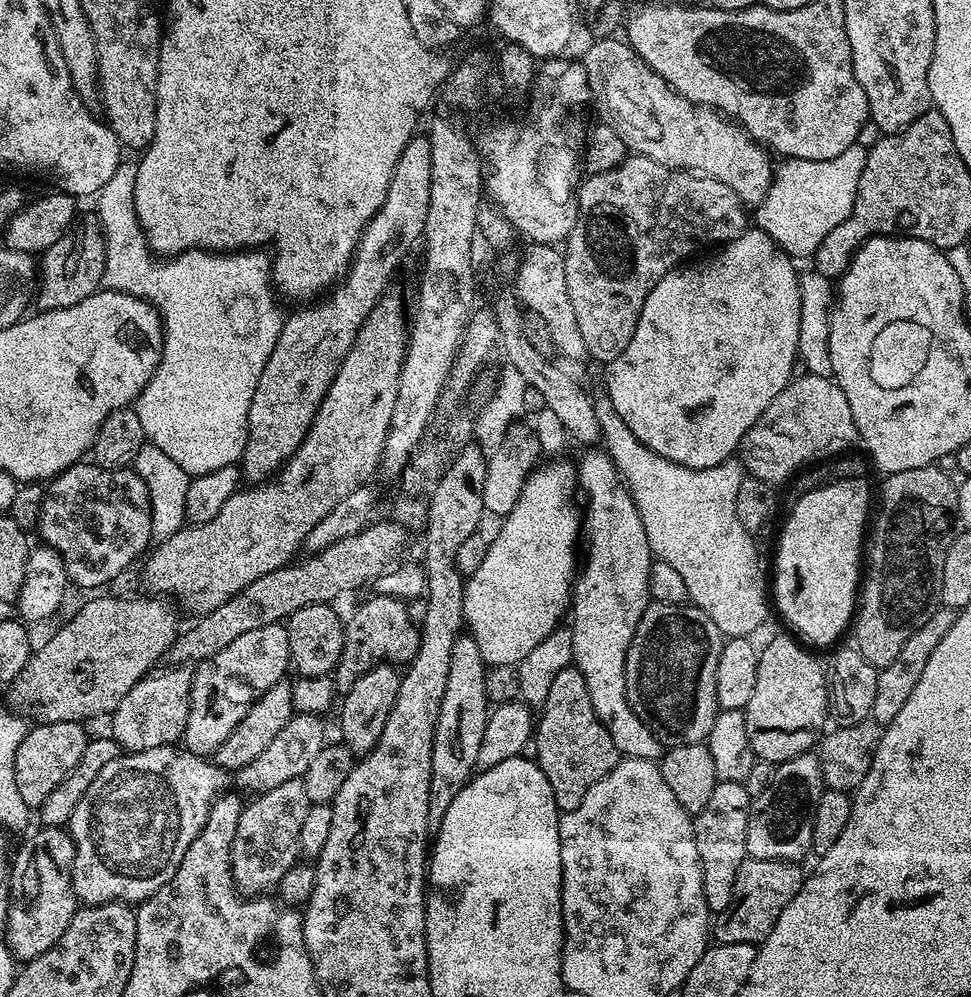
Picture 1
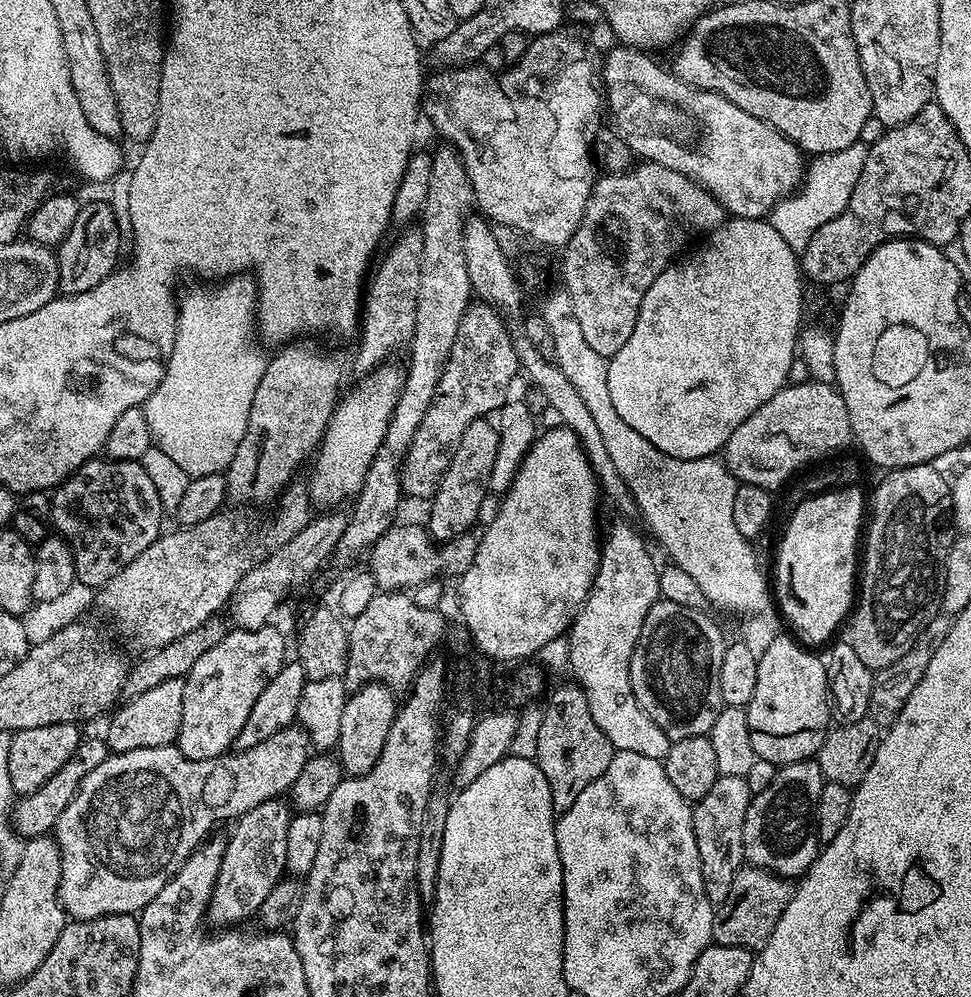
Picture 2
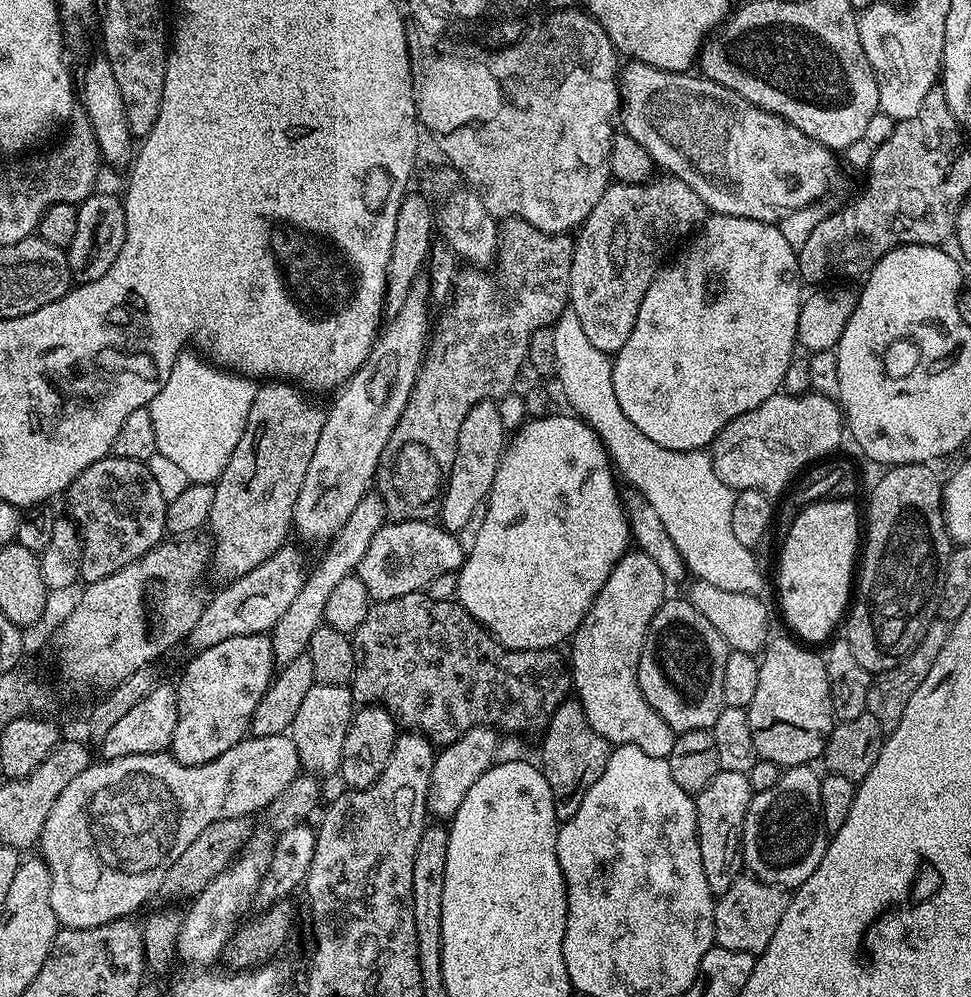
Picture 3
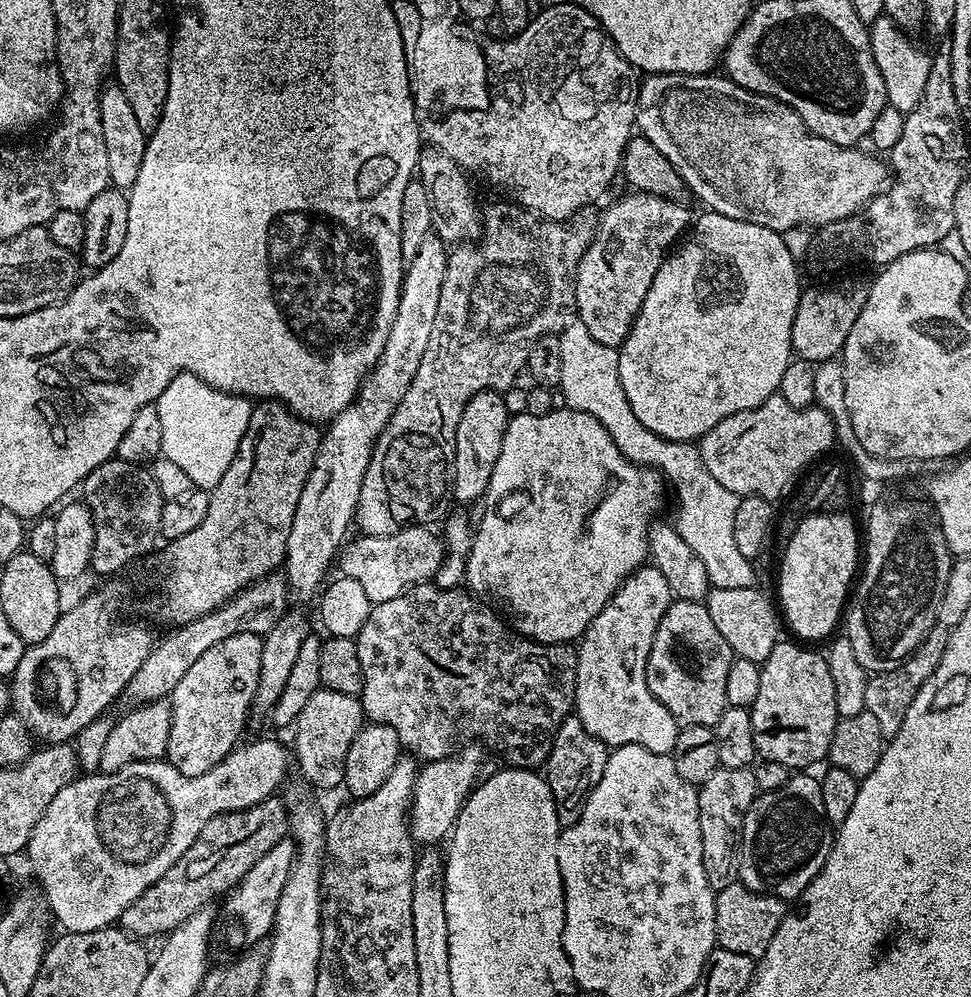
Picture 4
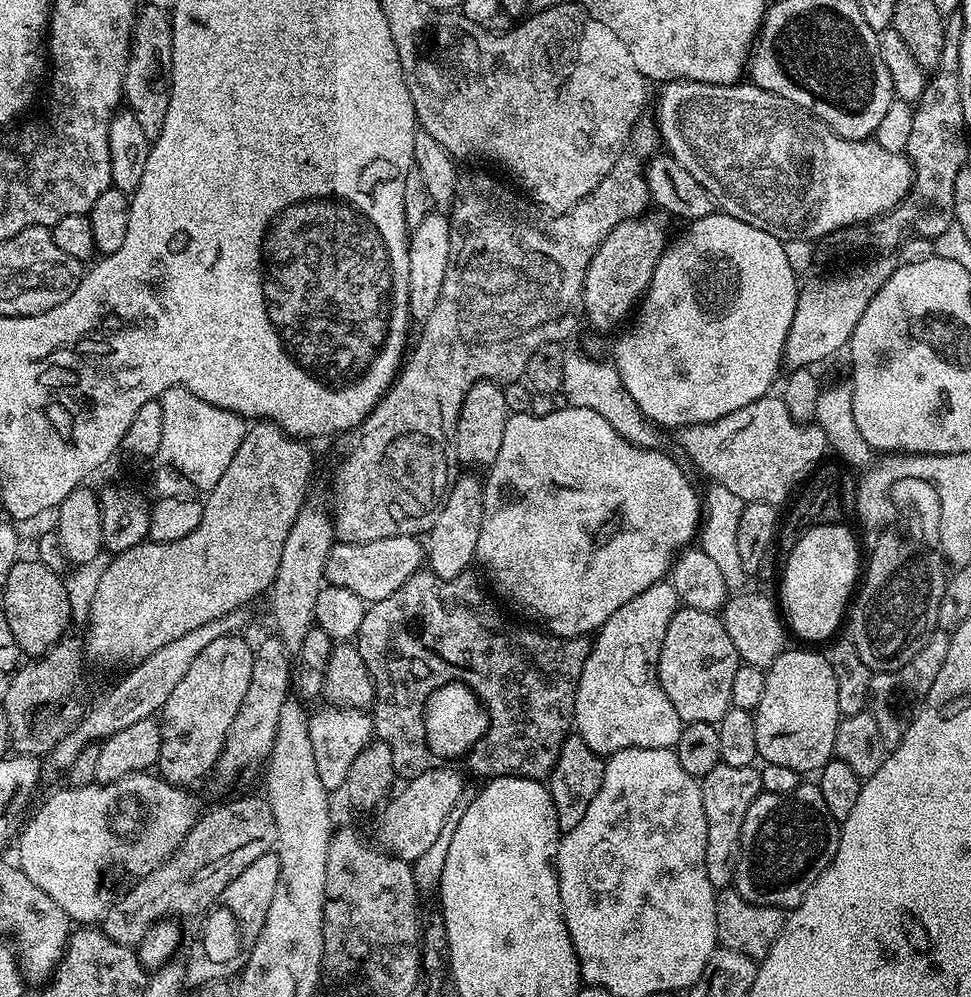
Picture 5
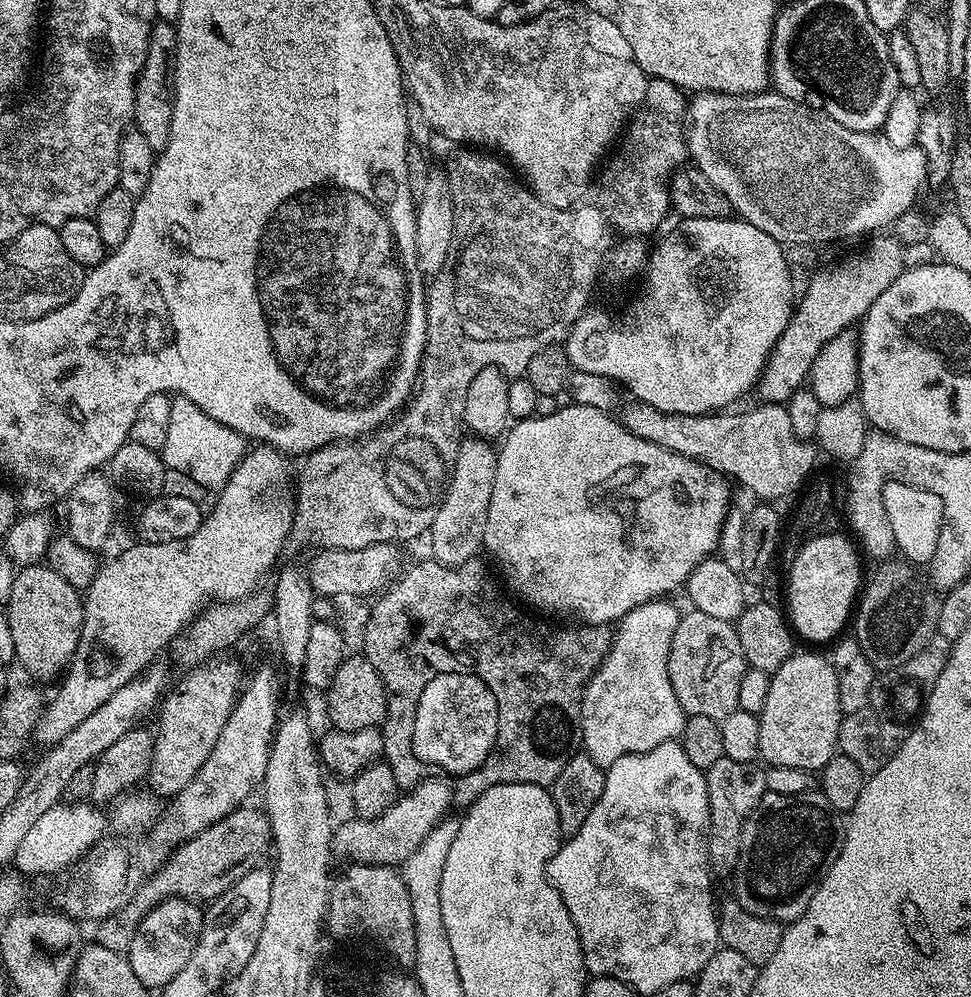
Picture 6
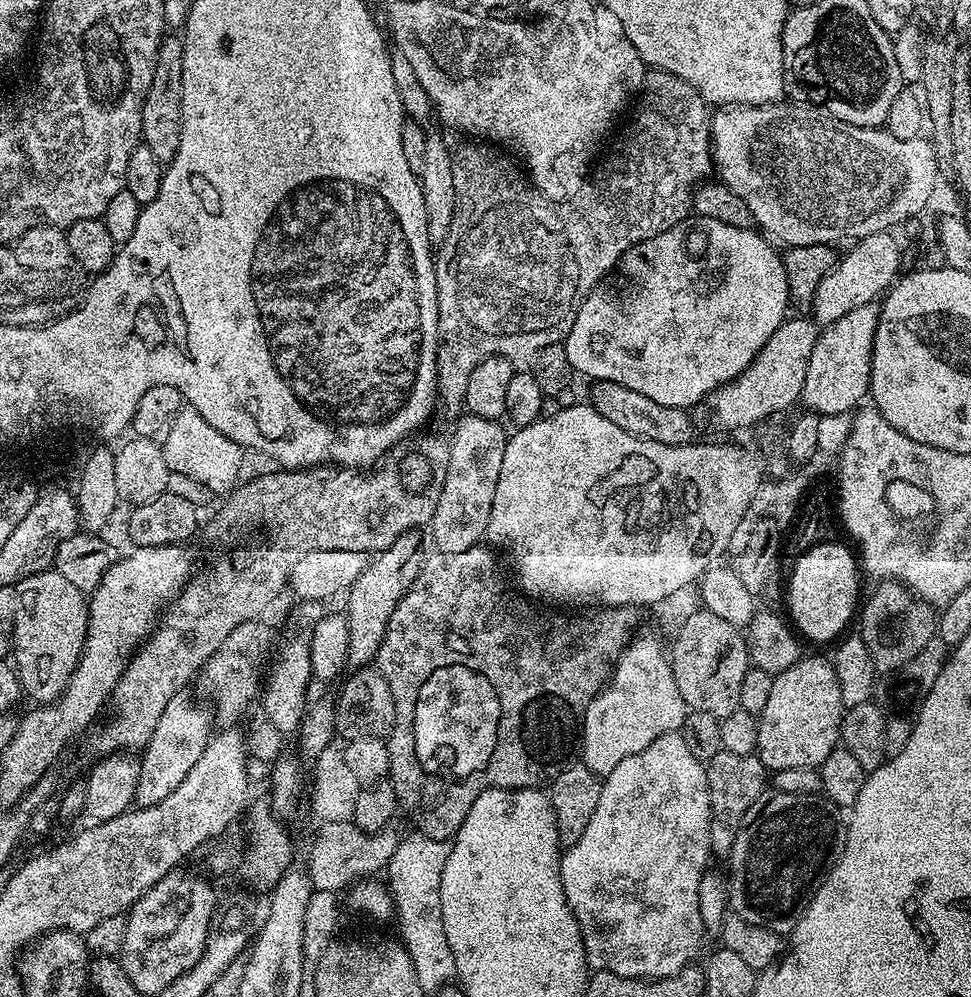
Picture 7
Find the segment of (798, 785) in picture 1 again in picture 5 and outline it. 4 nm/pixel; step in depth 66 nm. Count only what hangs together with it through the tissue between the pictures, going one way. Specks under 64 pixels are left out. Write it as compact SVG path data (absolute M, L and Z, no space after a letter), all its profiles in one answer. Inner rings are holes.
M802 782L790 794L770 794L761 791L758 798L746 810L746 822L742 822L740 835L740 861L736 867L734 887L746 902L754 902L758 906L774 906L791 910L797 908L806 898L806 890L814 886L818 874L830 866L840 841L840 824L826 810L826 802L822 802L822 794L815 783Z

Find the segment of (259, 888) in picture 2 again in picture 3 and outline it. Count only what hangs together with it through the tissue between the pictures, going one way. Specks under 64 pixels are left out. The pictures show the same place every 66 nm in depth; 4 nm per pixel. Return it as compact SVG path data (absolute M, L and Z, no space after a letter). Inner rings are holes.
M253 835L251 839L244 845L244 851L229 864L226 870L214 877L214 879L204 887L197 896L191 897L188 913L183 913L180 922L180 932L176 935L176 951L177 957L188 963L188 966L208 966L212 959L219 957L224 949L228 947L233 934L245 919L244 911L248 907L253 907L256 891L262 882L262 878L266 874L266 870L270 866L270 858L272 857L273 841L267 840L264 836Z

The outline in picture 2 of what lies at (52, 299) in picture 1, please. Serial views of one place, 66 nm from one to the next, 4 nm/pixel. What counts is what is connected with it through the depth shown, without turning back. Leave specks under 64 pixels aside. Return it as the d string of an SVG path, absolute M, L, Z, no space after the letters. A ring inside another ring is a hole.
M107 199L81 203L78 218L70 226L70 234L58 246L56 261L60 267L60 292L64 296L77 296L86 290L94 290L118 267L120 256L120 232L122 226L116 221L116 211Z

